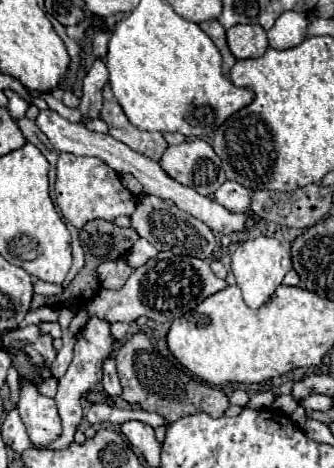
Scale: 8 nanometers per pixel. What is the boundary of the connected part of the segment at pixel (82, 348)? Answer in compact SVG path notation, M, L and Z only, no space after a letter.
M89 318L87 324L81 328L81 332L75 336L77 342L75 342L75 348L73 348L73 360L65 372L65 376L59 378L59 386L57 386L57 396L55 396L55 402L57 402L57 408L59 408L59 416L63 420L63 434L49 444L49 450L61 450L65 446L69 446L73 442L73 434L75 434L75 428L79 426L81 422L81 396L93 388L103 372L103 362L111 356L113 352L113 336L111 336L111 324L105 322L103 318Z

